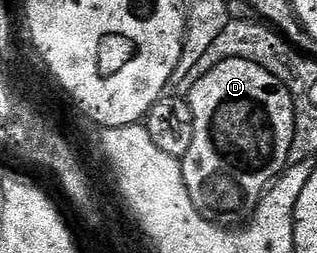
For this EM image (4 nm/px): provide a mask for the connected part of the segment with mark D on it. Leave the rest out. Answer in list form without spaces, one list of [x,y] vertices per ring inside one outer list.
[[[236,58],[235,60],[223,60],[215,68],[211,68],[211,72],[207,72],[207,76],[203,76],[193,85],[193,91],[187,97],[191,104],[191,112],[195,116],[195,136],[191,136],[191,148],[187,152],[187,156],[180,159],[180,164],[183,180],[187,184],[187,192],[191,196],[191,204],[195,204],[195,208],[201,213],[201,217],[209,222],[214,222],[216,226],[224,226],[226,228],[240,227],[242,224],[248,223],[249,219],[253,217],[253,213],[257,210],[257,205],[260,204],[266,192],[269,191],[269,187],[285,171],[286,166],[290,165],[291,140],[297,131],[291,92],[287,92],[284,84],[279,80],[275,80],[275,76],[271,76],[271,72],[267,72],[267,68],[259,68],[259,64],[255,64],[251,60],[239,60]]]

